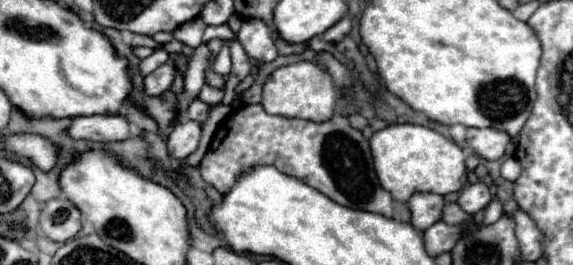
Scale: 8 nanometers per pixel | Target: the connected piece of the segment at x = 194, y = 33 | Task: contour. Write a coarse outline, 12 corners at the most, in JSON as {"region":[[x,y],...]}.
{"region":[[201,18],[185,22],[175,30],[175,40],[197,48],[205,22]]}

